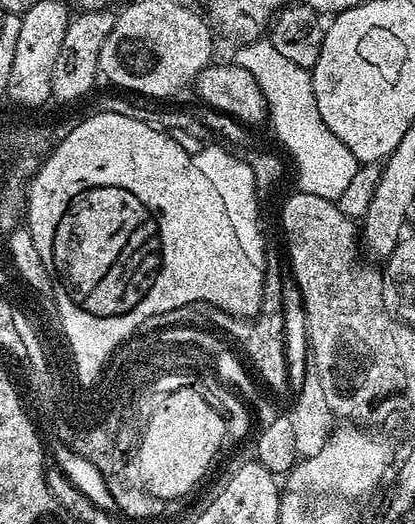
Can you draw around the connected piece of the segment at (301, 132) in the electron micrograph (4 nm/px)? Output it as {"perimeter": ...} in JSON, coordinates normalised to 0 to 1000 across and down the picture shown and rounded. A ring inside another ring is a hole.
{"perimeter":[[[646,76],[598,80],[571,90],[561,124],[583,126],[607,145],[641,185],[648,239],[660,239],[660,256],[689,277],[694,292],[708,300],[708,317],[718,323],[716,361],[730,370],[781,374],[810,382],[848,351],[848,336],[858,336],[865,309],[839,282],[781,237],[771,225],[771,206],[761,206],[761,183],[752,176],[749,135],[723,130],[723,122],[704,122],[704,115],[677,103]]]}

